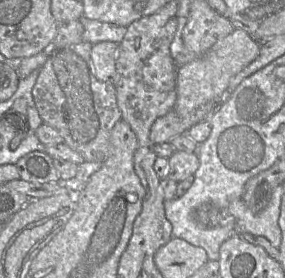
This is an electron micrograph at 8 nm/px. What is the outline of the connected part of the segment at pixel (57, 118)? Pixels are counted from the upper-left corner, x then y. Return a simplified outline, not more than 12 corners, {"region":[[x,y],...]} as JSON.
{"region":[[92,44],[50,47],[32,90],[43,123],[103,163],[122,119]]}

